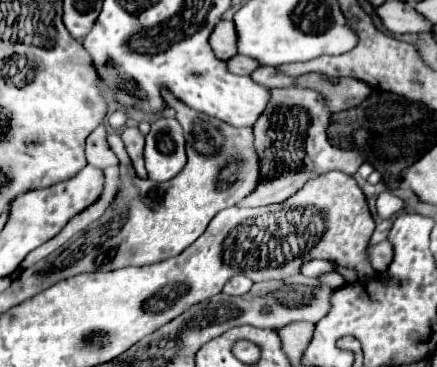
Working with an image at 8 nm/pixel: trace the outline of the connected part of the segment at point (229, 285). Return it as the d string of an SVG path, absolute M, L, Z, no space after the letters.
M234 276L226 282L226 286L222 288L224 294L232 294L232 296L240 296L240 294L246 294L252 286L252 280L246 278L246 276Z

